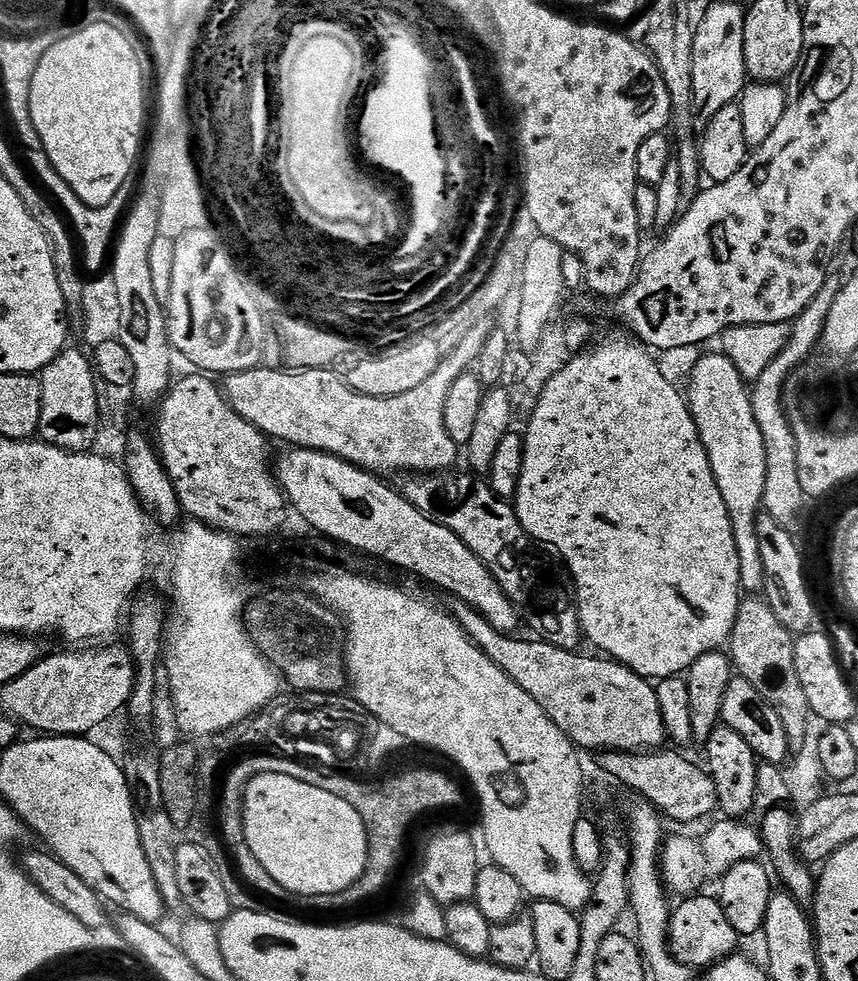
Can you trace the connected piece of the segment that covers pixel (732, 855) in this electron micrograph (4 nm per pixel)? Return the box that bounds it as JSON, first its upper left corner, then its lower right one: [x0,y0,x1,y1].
[660,818,762,898]

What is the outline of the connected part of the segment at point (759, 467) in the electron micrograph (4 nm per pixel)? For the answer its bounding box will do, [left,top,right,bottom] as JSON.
[686,354,766,593]

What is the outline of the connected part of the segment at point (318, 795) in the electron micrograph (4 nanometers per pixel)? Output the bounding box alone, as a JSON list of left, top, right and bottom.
[242,772,368,896]

